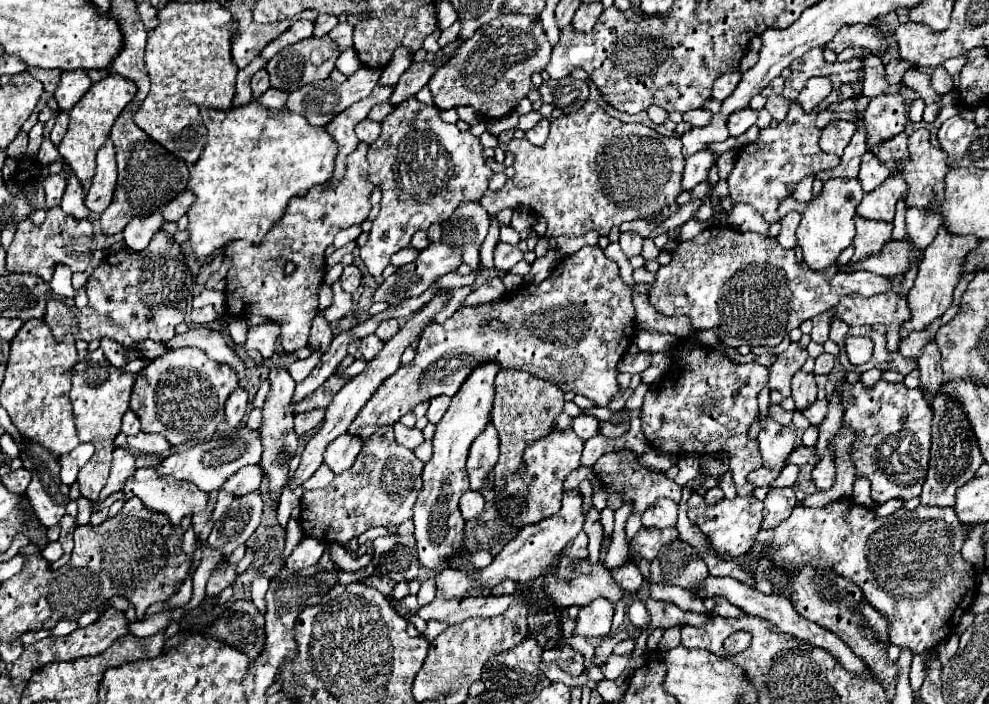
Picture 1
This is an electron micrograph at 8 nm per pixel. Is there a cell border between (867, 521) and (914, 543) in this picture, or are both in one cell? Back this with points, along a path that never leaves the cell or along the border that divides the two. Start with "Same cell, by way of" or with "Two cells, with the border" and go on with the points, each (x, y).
Same cell, by way of (878, 523), (890, 528)

